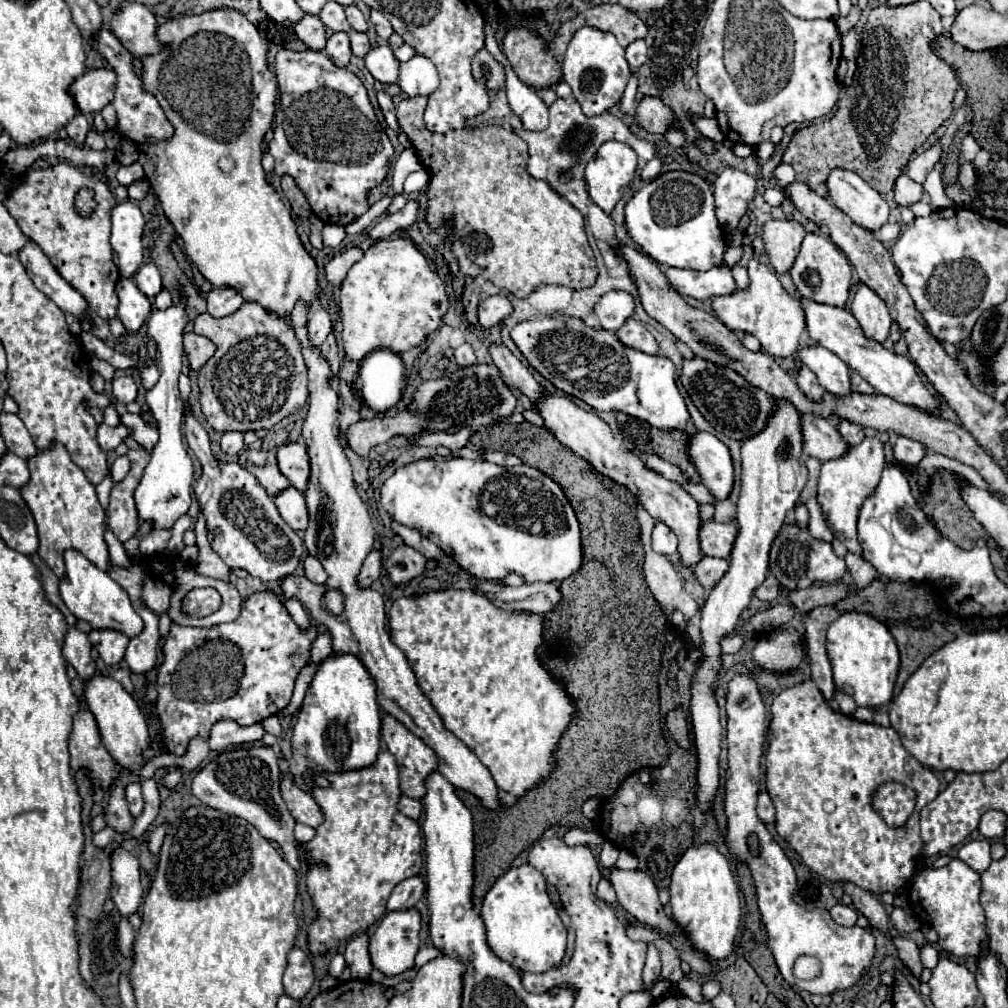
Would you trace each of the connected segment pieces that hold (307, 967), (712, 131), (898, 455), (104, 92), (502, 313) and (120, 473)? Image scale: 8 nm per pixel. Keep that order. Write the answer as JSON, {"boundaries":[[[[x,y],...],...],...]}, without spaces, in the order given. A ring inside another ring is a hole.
{"boundaries":[[[[293,948],[287,956],[289,964],[283,976],[283,986],[285,986],[285,994],[293,1000],[301,1000],[313,986],[315,978],[313,978],[313,966],[311,966],[311,958],[307,952]]],[[[691,116],[693,126],[707,138],[715,138],[715,140],[723,140],[723,134],[719,132],[719,124],[717,120],[709,120],[705,116]]],[[[899,436],[895,446],[893,446],[893,456],[899,464],[907,464],[907,466],[915,466],[923,456],[925,456],[925,448],[911,440],[911,438],[905,438],[905,436]]],[[[109,68],[87,70],[69,86],[69,94],[83,114],[97,112],[113,102],[115,72]]],[[[487,296],[479,302],[479,324],[481,328],[491,328],[495,324],[499,324],[505,316],[511,314],[511,302],[503,296]]],[[[119,456],[113,462],[113,466],[111,466],[111,478],[113,478],[113,482],[119,484],[127,476],[127,472],[129,472],[129,460],[127,460],[127,456]]]]}

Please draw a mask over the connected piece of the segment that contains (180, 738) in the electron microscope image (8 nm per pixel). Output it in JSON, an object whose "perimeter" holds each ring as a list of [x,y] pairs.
{"perimeter":[[[271,590],[251,594],[243,602],[239,618],[233,620],[231,624],[217,624],[211,628],[187,628],[173,622],[169,636],[161,648],[163,662],[157,672],[159,698],[155,710],[161,722],[165,750],[173,756],[183,756],[187,752],[189,742],[197,736],[207,740],[211,726],[219,720],[235,720],[237,724],[251,726],[285,708],[293,696],[295,676],[299,674],[299,668],[307,664],[309,646],[315,636],[317,628],[313,624],[307,630],[299,628],[293,622],[287,608],[283,606],[281,598]]]}

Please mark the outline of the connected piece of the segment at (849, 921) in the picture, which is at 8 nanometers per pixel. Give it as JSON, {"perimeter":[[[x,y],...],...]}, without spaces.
{"perimeter":[[[835,904],[831,910],[829,910],[831,918],[839,924],[839,926],[855,926],[857,922],[857,912],[855,908],[851,906],[845,906],[845,904]]]}

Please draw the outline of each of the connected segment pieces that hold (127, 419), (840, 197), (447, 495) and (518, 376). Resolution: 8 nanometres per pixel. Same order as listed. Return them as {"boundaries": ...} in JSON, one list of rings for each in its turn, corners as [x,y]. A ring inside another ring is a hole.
{"boundaries":[[[[129,412],[123,414],[123,416],[121,416],[121,424],[123,424],[125,428],[129,428],[133,440],[137,440],[141,446],[145,446],[145,448],[149,448],[149,450],[151,450],[151,448],[157,444],[157,440],[159,440],[157,428],[149,426],[139,414],[129,414]]],[[[833,170],[827,178],[831,202],[855,224],[875,232],[889,222],[889,204],[861,176],[849,170]]],[[[425,458],[399,466],[381,486],[381,504],[389,516],[423,532],[465,572],[479,580],[503,580],[509,572],[517,572],[525,582],[561,582],[581,566],[581,536],[575,512],[557,482],[543,472],[519,464],[503,468],[485,460],[467,458]]],[[[503,344],[491,346],[491,356],[507,386],[519,388],[531,400],[539,400],[539,392],[543,392],[543,388],[537,384],[537,380],[525,364],[521,364]]]]}

